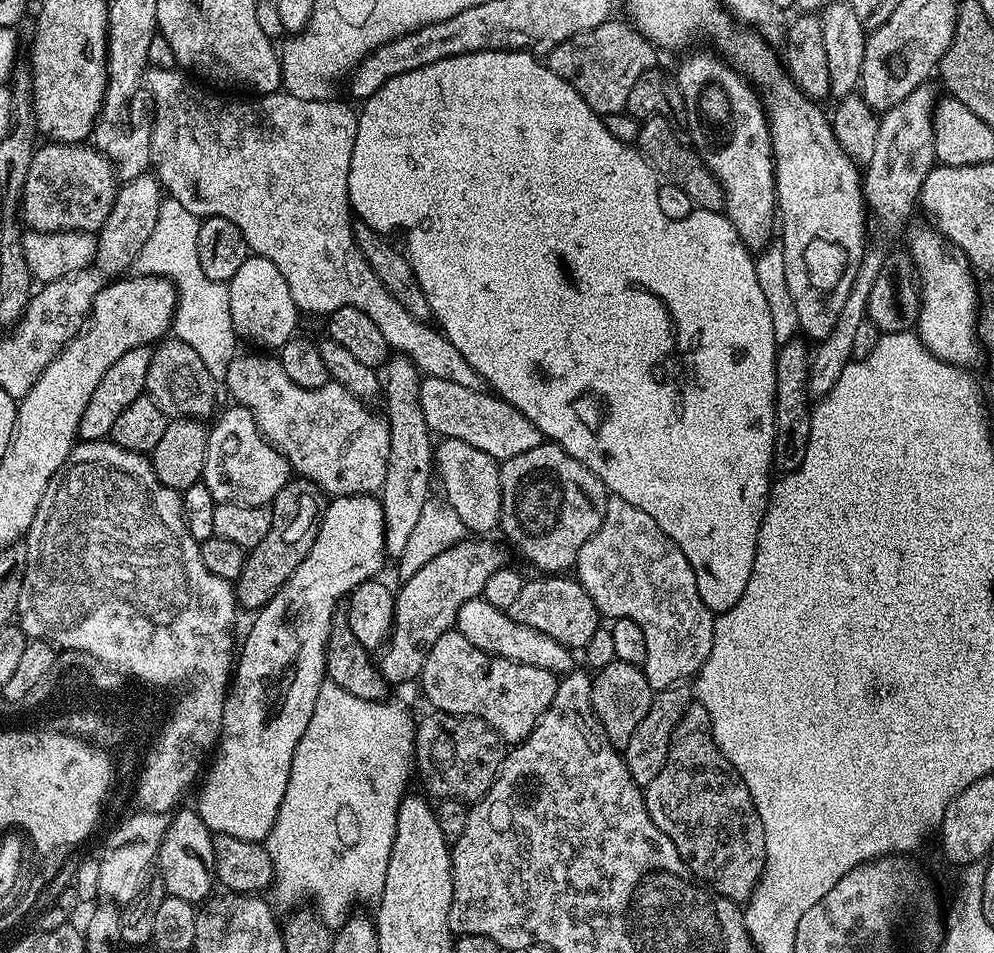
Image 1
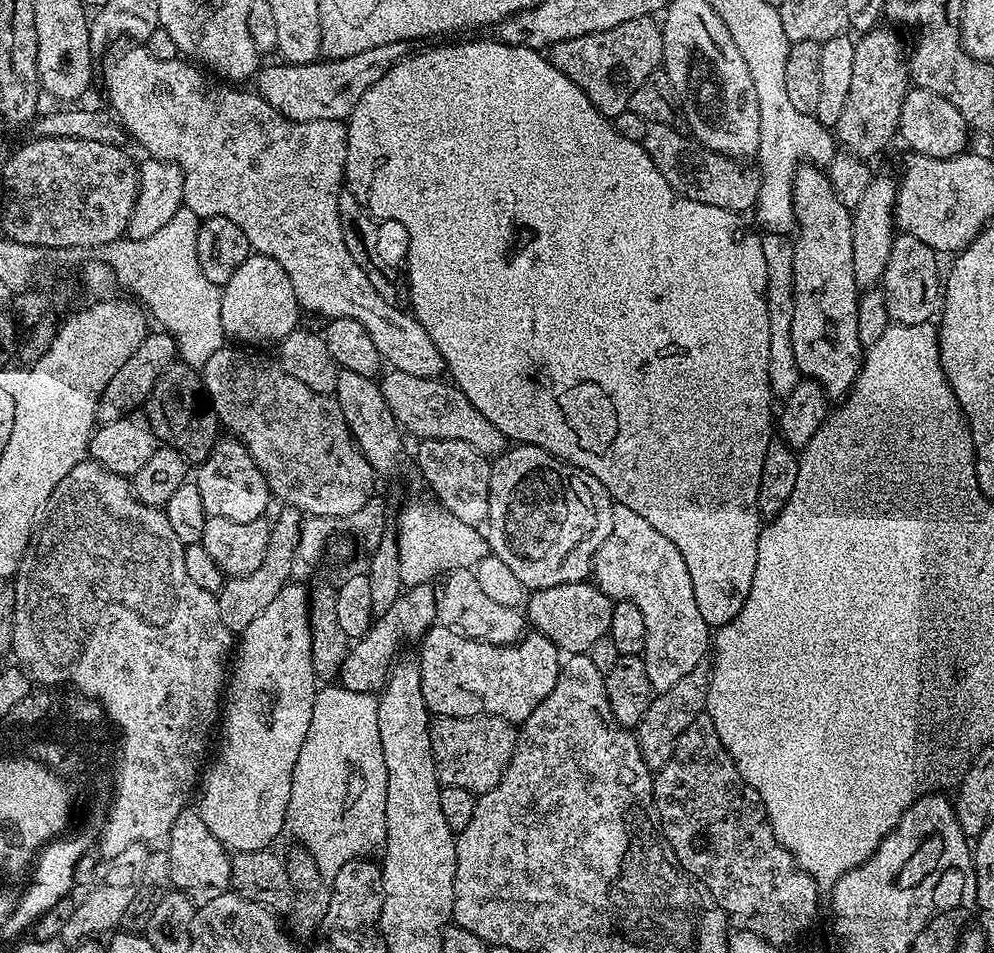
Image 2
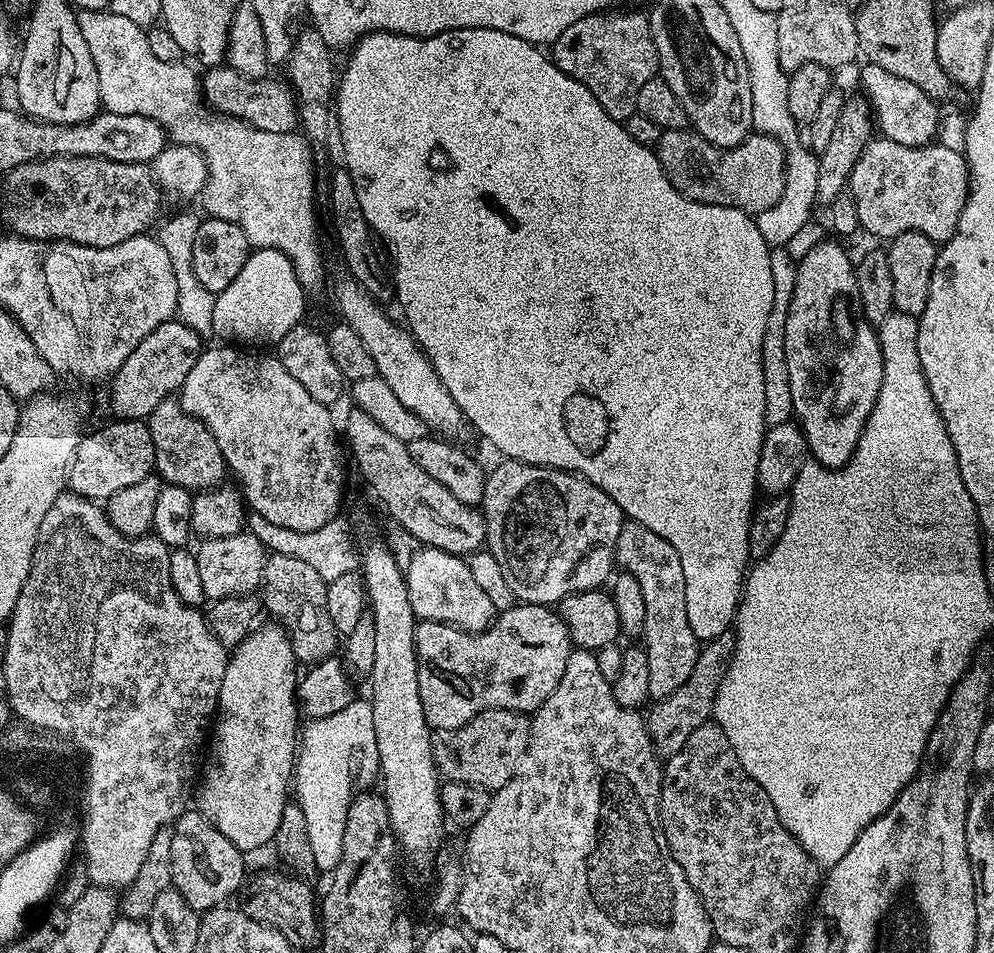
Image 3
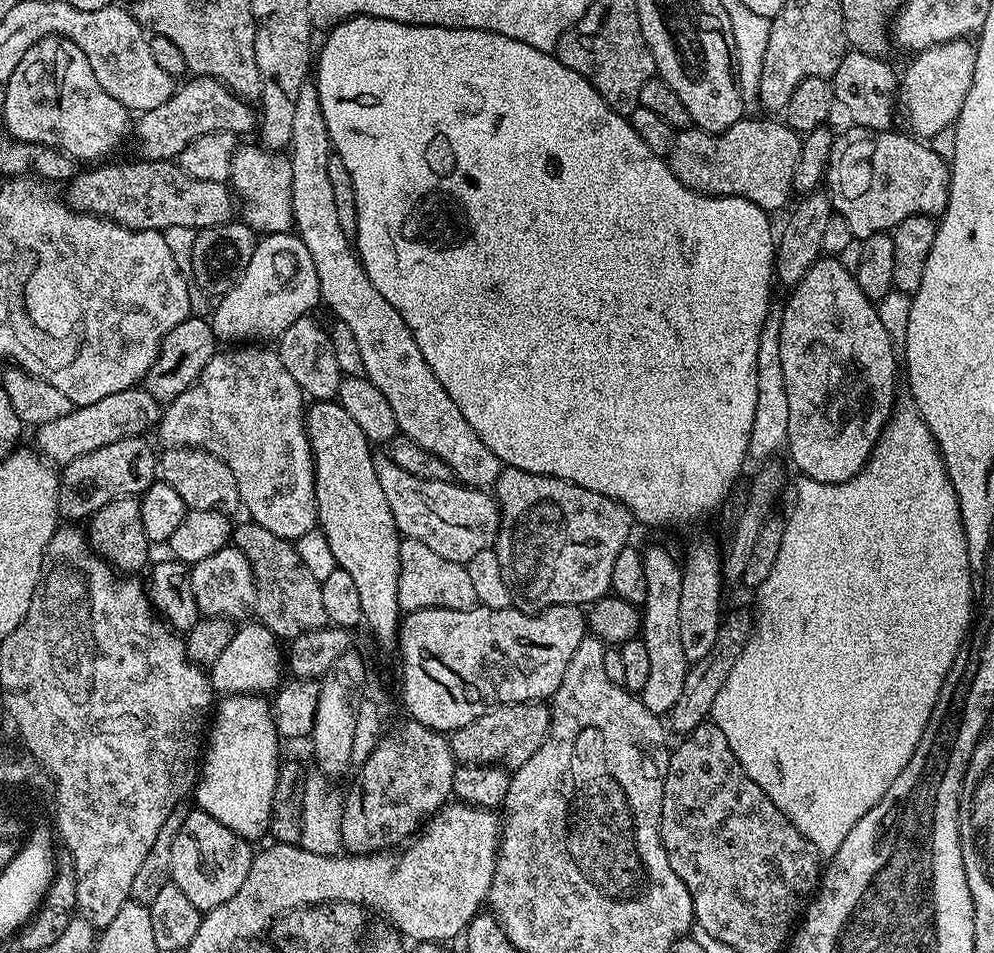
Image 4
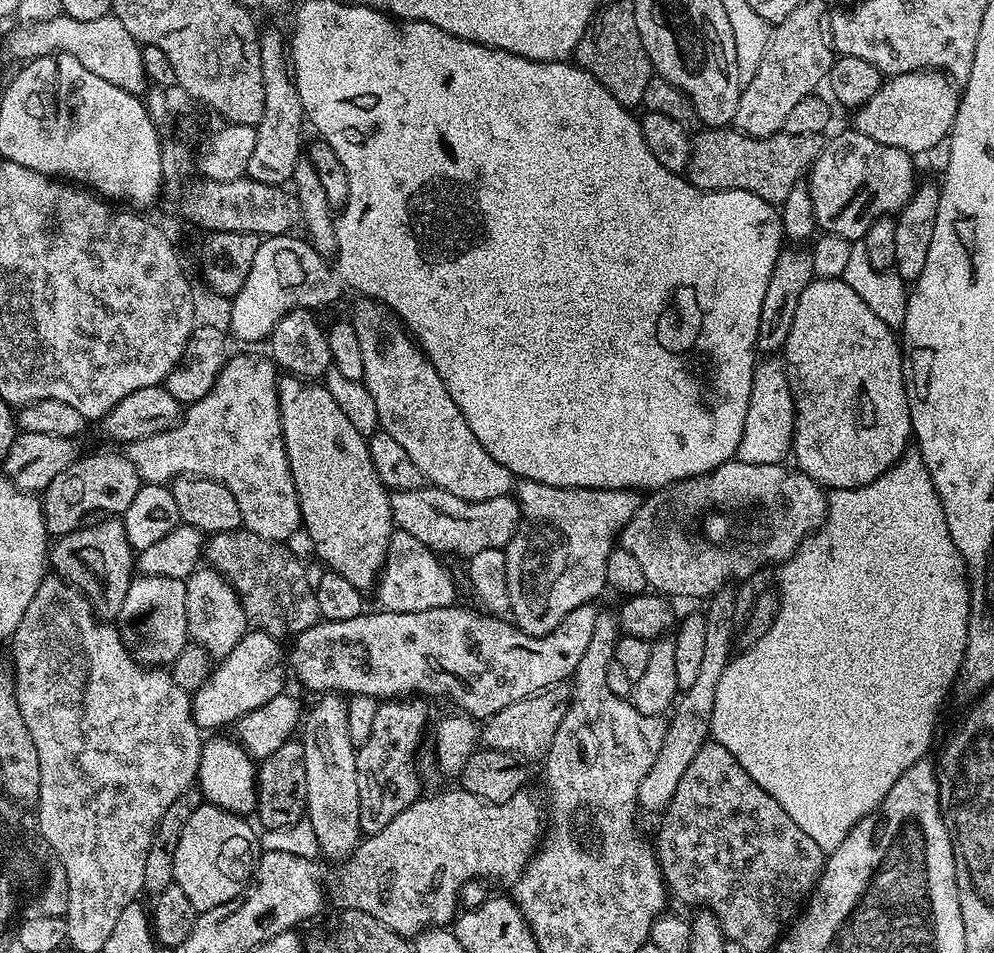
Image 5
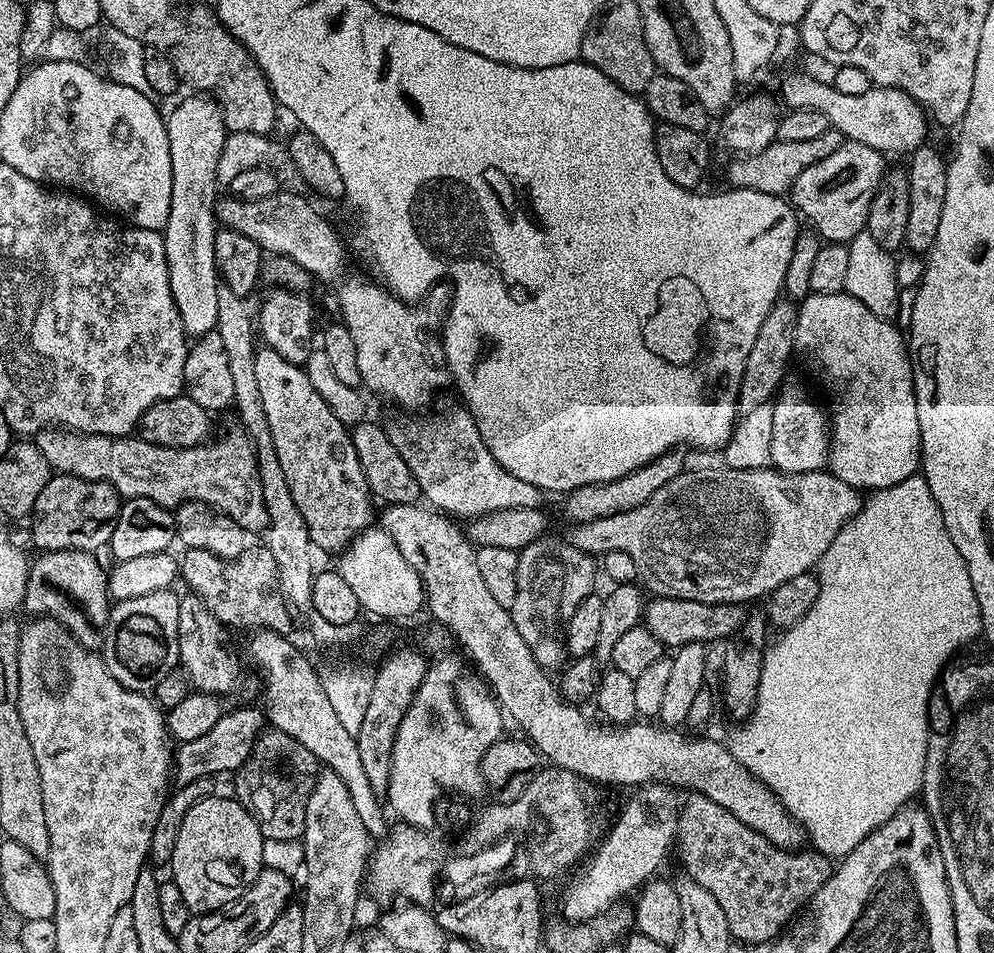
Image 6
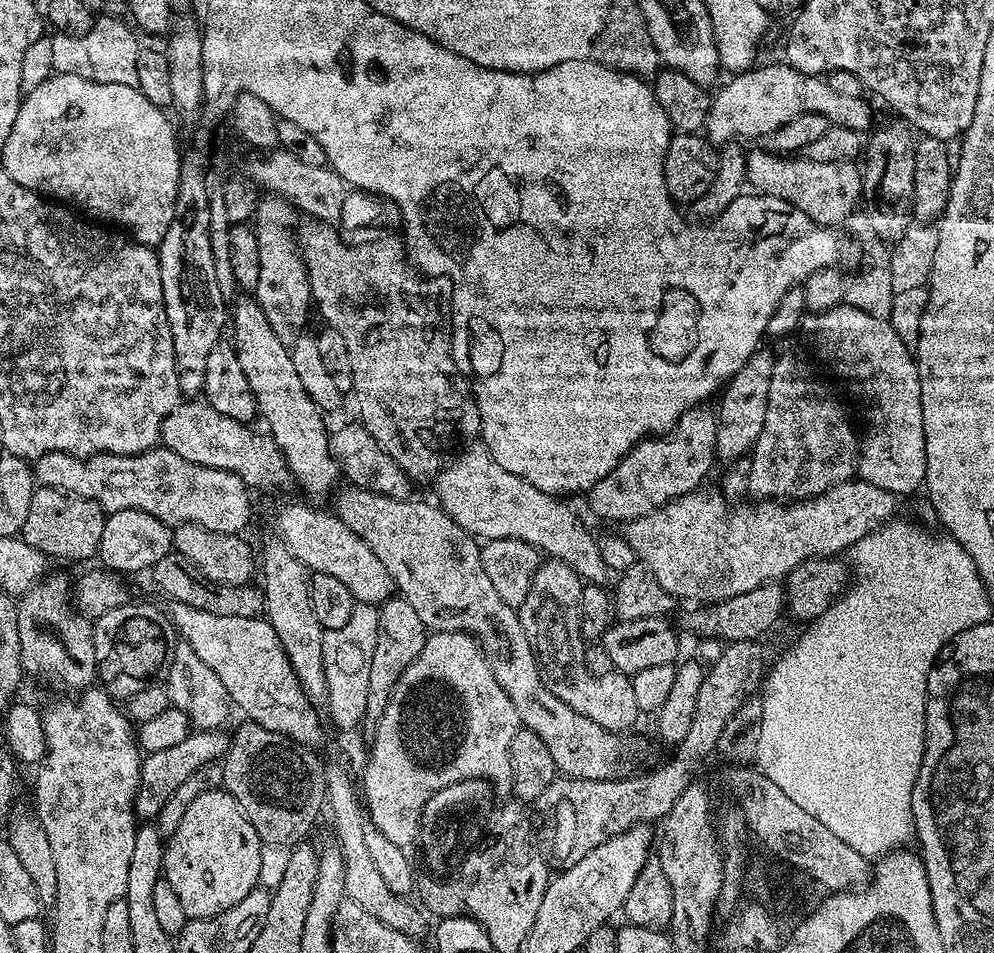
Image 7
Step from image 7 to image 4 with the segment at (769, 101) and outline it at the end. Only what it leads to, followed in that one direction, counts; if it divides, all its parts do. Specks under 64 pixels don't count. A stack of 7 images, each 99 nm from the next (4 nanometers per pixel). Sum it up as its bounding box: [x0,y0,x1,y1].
[898,39,976,137]

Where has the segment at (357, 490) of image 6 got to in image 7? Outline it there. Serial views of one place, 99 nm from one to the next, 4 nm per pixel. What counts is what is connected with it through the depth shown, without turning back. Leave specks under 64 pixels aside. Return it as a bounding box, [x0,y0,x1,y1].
[230,294,341,496]

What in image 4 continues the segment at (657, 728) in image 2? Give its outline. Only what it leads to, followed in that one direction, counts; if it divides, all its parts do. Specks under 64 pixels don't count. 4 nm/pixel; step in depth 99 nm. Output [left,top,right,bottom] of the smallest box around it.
[666,608,754,734]

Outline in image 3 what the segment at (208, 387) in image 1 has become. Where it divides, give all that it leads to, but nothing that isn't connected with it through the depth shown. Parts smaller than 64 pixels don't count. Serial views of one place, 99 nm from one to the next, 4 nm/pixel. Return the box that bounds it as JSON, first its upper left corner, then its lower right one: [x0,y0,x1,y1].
[146,398,226,494]

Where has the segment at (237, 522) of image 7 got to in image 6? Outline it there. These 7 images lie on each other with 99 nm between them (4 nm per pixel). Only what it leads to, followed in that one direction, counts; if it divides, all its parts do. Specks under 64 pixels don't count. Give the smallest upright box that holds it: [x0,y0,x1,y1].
[39,430,268,534]

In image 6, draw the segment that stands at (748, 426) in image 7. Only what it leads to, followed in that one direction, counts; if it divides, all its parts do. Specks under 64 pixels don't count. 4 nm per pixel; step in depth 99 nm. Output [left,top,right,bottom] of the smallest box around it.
[737,298,799,413]

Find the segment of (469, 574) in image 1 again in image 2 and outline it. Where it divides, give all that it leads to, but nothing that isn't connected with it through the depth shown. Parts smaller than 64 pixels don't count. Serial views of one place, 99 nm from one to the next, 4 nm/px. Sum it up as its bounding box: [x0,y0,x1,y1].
[339,583,437,693]

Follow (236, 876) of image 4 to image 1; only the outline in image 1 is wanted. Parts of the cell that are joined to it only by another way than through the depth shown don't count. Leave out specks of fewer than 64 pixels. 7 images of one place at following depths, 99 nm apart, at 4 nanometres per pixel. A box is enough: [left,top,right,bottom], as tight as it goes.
[158,807,214,906]

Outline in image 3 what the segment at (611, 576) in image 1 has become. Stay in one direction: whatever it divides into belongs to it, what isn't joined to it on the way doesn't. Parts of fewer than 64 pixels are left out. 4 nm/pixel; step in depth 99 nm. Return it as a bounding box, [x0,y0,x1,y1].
[616,522,702,701]

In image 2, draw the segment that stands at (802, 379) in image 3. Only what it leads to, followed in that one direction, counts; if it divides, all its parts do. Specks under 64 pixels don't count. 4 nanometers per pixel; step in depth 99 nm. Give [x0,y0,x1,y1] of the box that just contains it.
[790,166,854,402]

